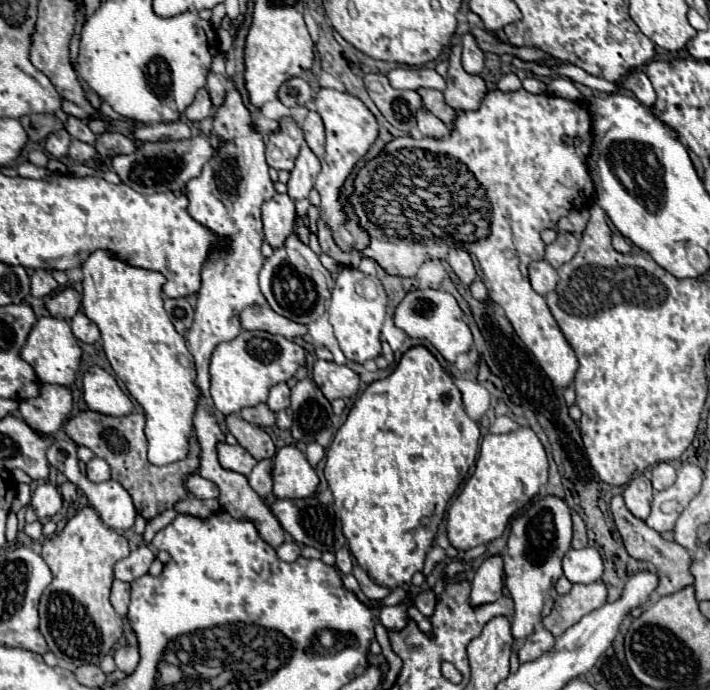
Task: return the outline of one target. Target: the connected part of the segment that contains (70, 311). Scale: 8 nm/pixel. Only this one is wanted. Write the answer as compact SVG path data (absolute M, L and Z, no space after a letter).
M65 287L47 301L47 309L53 317L69 321L81 309L81 295L73 287Z

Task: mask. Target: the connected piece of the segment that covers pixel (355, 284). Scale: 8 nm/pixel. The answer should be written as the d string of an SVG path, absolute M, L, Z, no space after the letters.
M343 267L331 291L331 305L327 309L329 323L333 325L335 337L339 341L341 351L349 361L365 363L367 359L375 359L381 353L381 325L387 317L387 294L379 280L373 280L357 269Z

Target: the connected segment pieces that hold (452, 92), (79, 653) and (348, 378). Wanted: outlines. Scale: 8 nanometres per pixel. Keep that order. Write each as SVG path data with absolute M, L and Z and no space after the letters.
M451 47L449 55L449 77L447 87L443 91L445 103L455 111L475 111L479 109L483 97L487 93L485 81L479 75L471 75L461 65L461 47Z
M83 507L77 515L73 515L67 521L65 529L59 535L45 539L41 557L49 565L51 573L53 573L53 581L41 595L39 629L47 641L49 651L55 653L57 659L73 663L75 667L85 665L85 663L97 665L107 653L111 653L115 643L121 639L123 619L115 613L115 609L109 601L109 593L111 593L111 583L113 583L113 565L127 555L129 555L127 539L123 535L119 535L117 531L111 531L109 527L105 527L93 507Z
M319 359L313 365L313 381L329 401L355 397L359 391L359 375L347 365L337 365L335 361Z

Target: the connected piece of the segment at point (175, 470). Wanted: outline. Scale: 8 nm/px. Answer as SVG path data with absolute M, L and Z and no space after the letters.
M79 411L75 417L71 417L65 425L65 433L77 443L89 447L97 457L105 459L111 467L111 479L119 481L131 495L137 513L151 521L165 509L171 509L177 501L183 501L187 497L185 479L187 475L195 473L199 469L199 453L201 447L195 439L195 435L189 437L189 453L185 459L157 467L149 463L147 459L147 439L145 439L145 415L141 413L129 413L123 417L111 417L97 411Z

